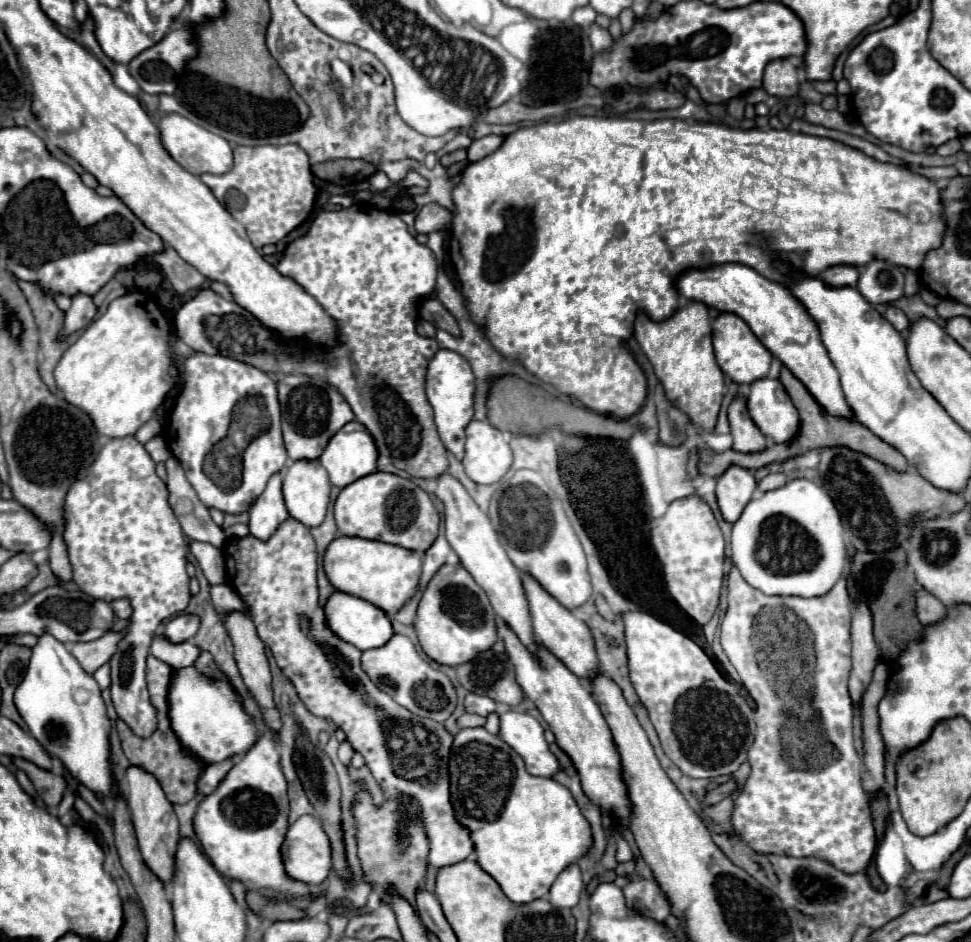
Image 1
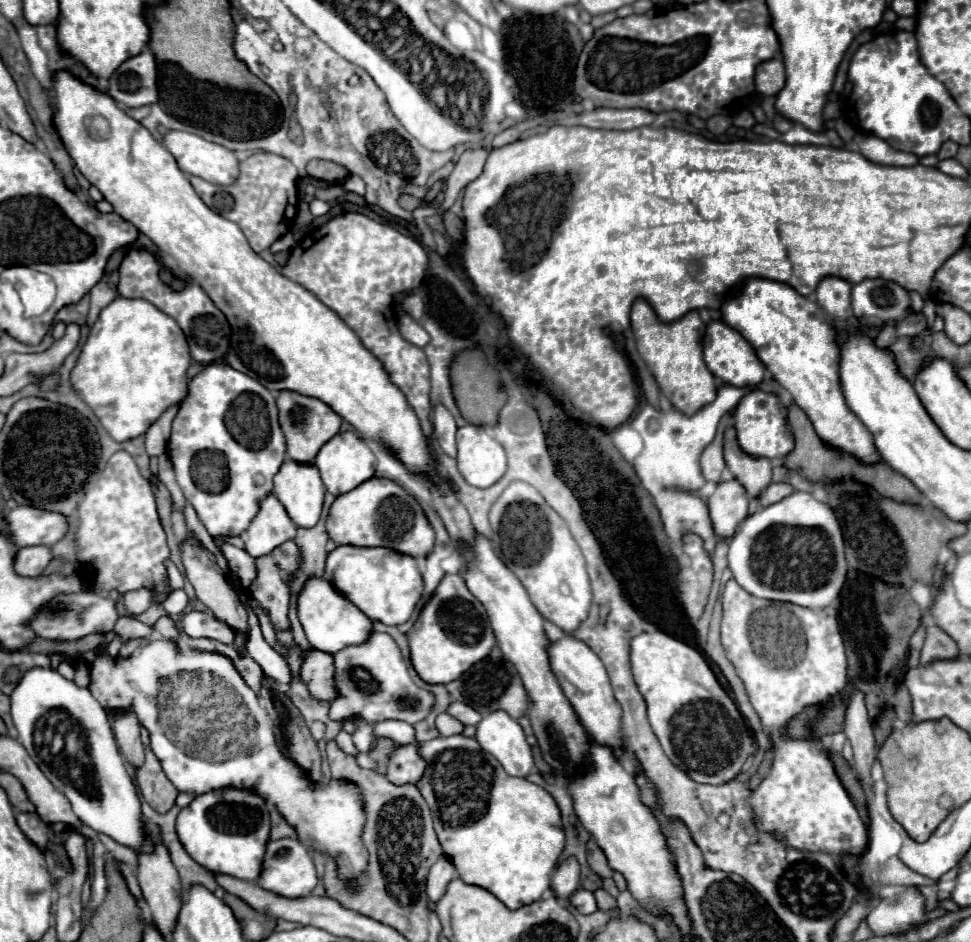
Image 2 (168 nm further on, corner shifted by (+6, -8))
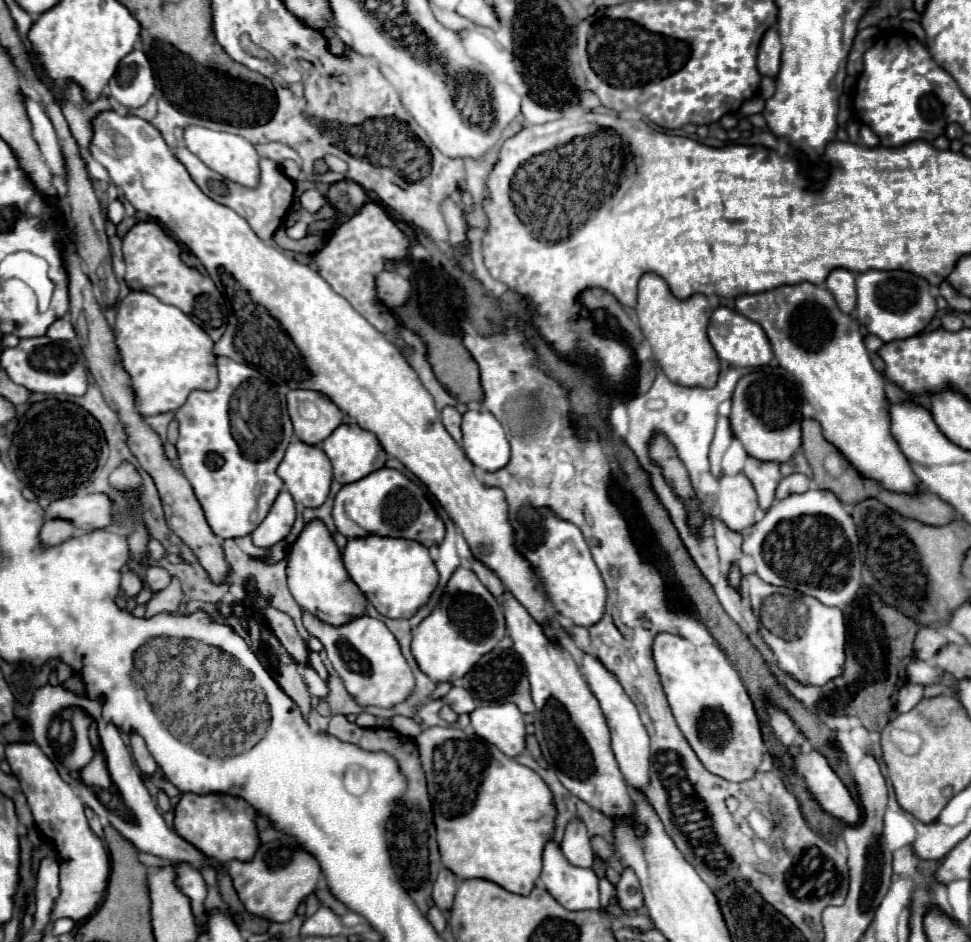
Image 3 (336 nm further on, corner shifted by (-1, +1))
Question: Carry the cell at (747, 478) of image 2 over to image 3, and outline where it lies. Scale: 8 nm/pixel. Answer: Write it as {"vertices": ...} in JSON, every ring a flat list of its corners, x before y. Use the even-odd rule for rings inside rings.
{"vertices":[[747,457,745,461,745,469,743,473,751,479,757,497,759,497,759,507,763,511,767,511,771,507,771,503,775,501,775,489,781,481,781,471,779,471,779,463,773,461,759,461,753,457]]}

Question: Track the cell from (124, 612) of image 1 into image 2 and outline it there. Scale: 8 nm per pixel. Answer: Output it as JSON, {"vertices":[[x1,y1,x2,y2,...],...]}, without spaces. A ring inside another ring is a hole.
{"vertices":[[136,590,136,592,126,592,124,594,124,608,130,616,138,616,148,610,152,604,152,592,150,590]]}

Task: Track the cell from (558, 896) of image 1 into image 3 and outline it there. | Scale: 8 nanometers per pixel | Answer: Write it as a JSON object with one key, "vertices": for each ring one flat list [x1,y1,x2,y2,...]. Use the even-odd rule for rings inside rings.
{"vertices":[[577,817,577,819,567,823,565,835,563,835,563,841,561,841,561,849,563,849,563,853,565,853,565,857,569,859,571,865,591,867,595,853,591,849,587,827,585,827,583,819]]}

